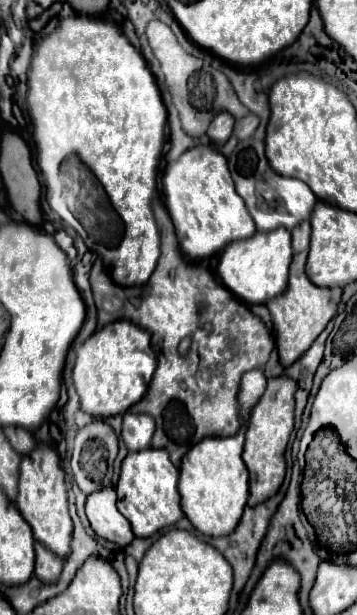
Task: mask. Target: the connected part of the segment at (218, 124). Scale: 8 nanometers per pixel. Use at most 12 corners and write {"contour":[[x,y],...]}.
{"contour":[[221,112],[209,124],[213,144],[225,144],[233,132],[235,118]]}

